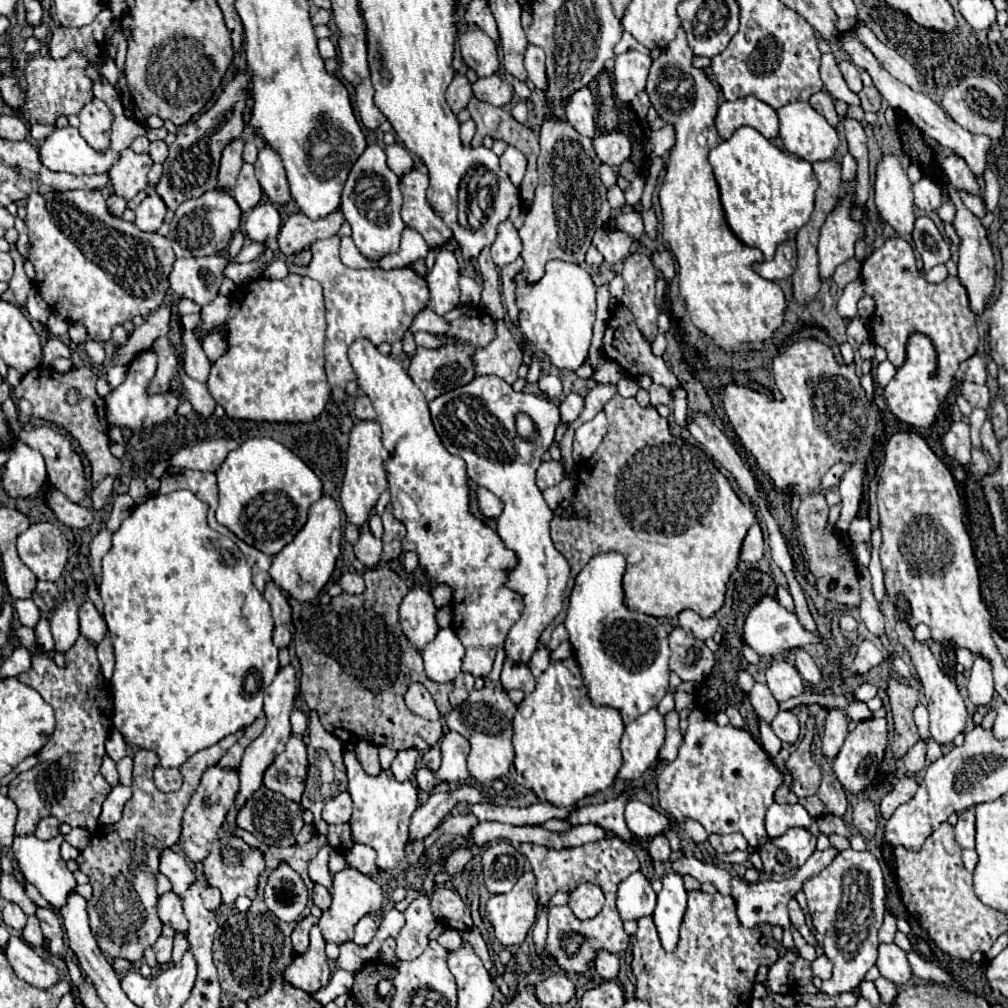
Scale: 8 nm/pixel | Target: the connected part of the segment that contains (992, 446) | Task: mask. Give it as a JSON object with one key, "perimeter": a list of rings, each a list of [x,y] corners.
{"perimeter":[[[985,420],[985,424],[981,426],[981,442],[983,442],[983,448],[989,450],[993,462],[997,464],[999,462],[999,448],[997,448],[997,440],[995,440],[995,434],[991,428],[991,420]]]}

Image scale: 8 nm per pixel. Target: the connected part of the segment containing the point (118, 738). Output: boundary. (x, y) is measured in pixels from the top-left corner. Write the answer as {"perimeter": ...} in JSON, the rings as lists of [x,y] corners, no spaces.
{"perimeter":[[[111,730],[109,738],[105,742],[105,750],[107,750],[109,758],[115,760],[115,762],[125,756],[125,740],[123,740],[123,736],[117,730]]]}

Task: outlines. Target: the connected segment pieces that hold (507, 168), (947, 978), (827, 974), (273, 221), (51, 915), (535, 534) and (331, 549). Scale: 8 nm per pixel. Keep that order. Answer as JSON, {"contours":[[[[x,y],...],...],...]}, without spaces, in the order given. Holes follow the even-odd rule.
{"contours":[[[[507,146],[507,150],[505,150],[503,156],[499,158],[499,162],[501,162],[501,170],[507,172],[507,176],[511,178],[511,182],[513,182],[515,186],[519,186],[521,180],[523,180],[523,176],[525,176],[525,168],[527,168],[525,156],[523,156],[517,148]]],[[[915,950],[909,952],[909,964],[913,968],[913,974],[927,980],[927,982],[935,982],[935,984],[949,984],[953,980],[953,976],[949,972],[945,972],[943,968],[939,968],[937,962],[933,960],[923,960],[923,956],[919,956]]],[[[823,954],[823,956],[819,956],[813,964],[811,964],[811,968],[813,968],[813,976],[817,976],[817,978],[821,978],[821,980],[827,980],[827,978],[831,978],[831,962],[829,962],[829,958]]],[[[269,200],[259,202],[245,218],[245,232],[253,242],[263,242],[271,246],[271,242],[277,240],[279,228],[281,228],[279,206]]],[[[37,908],[37,918],[41,922],[41,930],[43,930],[43,936],[47,938],[49,942],[49,952],[55,956],[55,958],[63,958],[65,956],[65,944],[63,944],[63,926],[59,922],[59,916],[51,910],[45,910],[45,908]]],[[[477,376],[471,384],[451,390],[449,394],[441,394],[429,402],[429,410],[443,446],[467,462],[467,476],[477,486],[491,490],[505,504],[503,514],[497,518],[497,534],[505,542],[505,548],[513,550],[517,558],[517,566],[505,570],[505,586],[517,592],[523,600],[521,618],[509,630],[505,652],[509,660],[527,664],[531,654],[537,650],[541,632],[559,614],[563,606],[563,592],[569,580],[569,564],[563,554],[555,550],[549,536],[553,512],[545,504],[541,490],[535,484],[541,452],[553,444],[555,430],[561,424],[559,402],[539,398],[529,392],[515,392],[505,380],[497,376]],[[521,412],[531,416],[537,428],[535,442],[521,438],[515,430],[515,418]]],[[[323,496],[311,506],[309,520],[293,538],[293,542],[289,542],[285,550],[273,556],[273,564],[269,570],[271,578],[279,588],[283,588],[285,594],[293,596],[299,602],[311,602],[327,584],[335,568],[336,560],[341,555],[341,537],[341,510],[331,496]]]]}

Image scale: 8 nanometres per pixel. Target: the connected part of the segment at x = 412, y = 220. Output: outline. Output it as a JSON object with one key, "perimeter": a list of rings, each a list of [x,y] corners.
{"perimeter":[[[409,170],[401,176],[401,192],[403,192],[403,208],[401,220],[407,228],[417,230],[429,248],[441,248],[451,240],[451,230],[447,230],[445,222],[427,206],[425,190],[429,186],[427,174],[419,170]]]}

